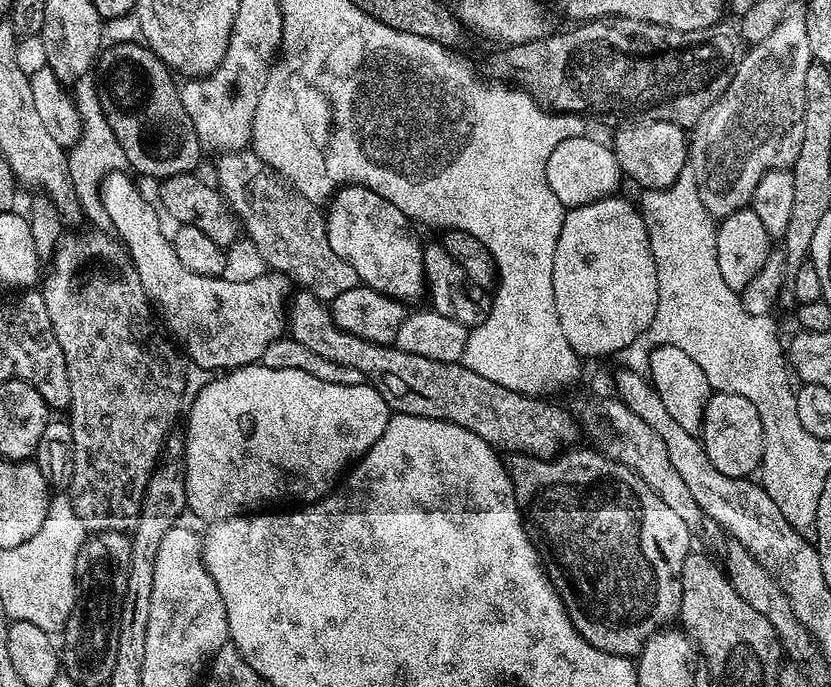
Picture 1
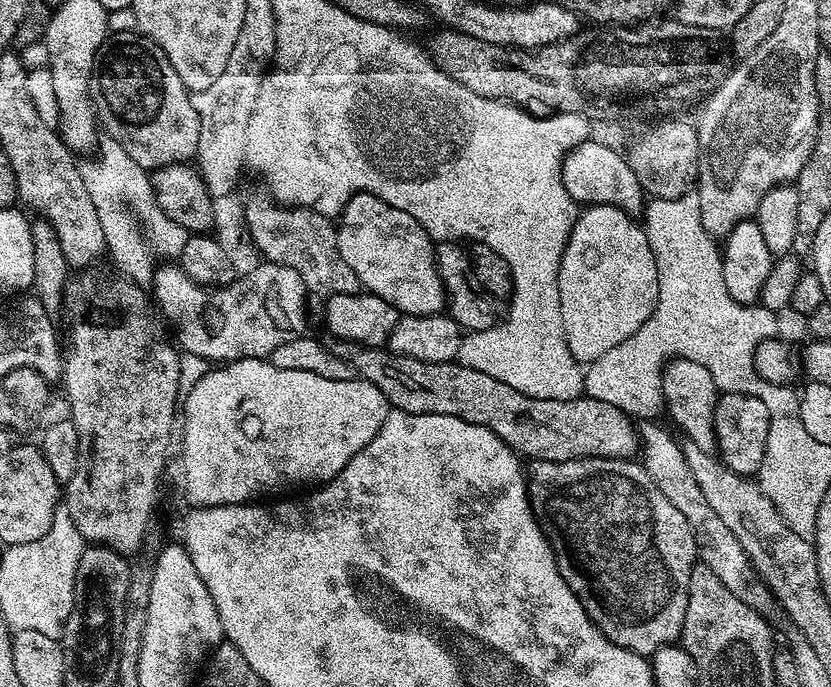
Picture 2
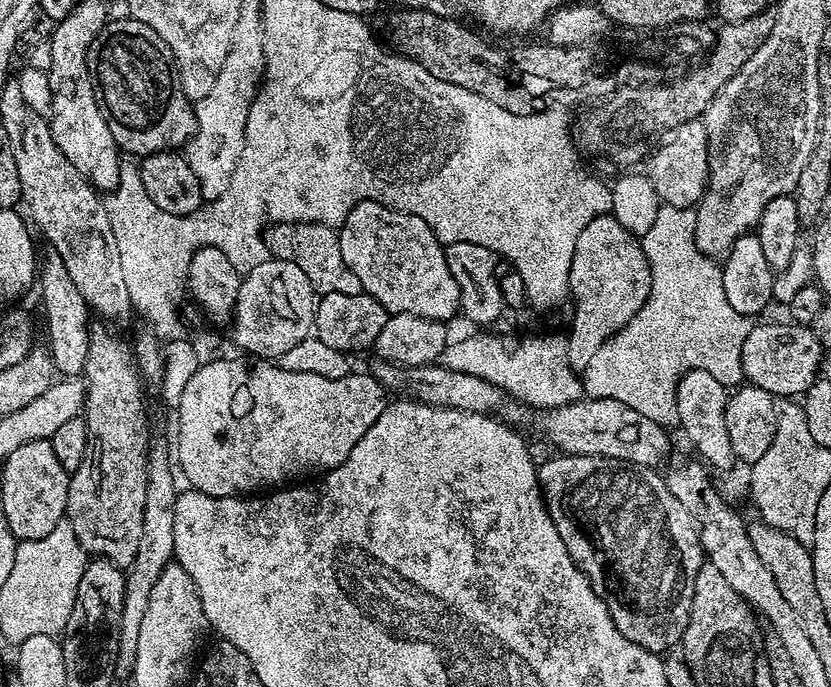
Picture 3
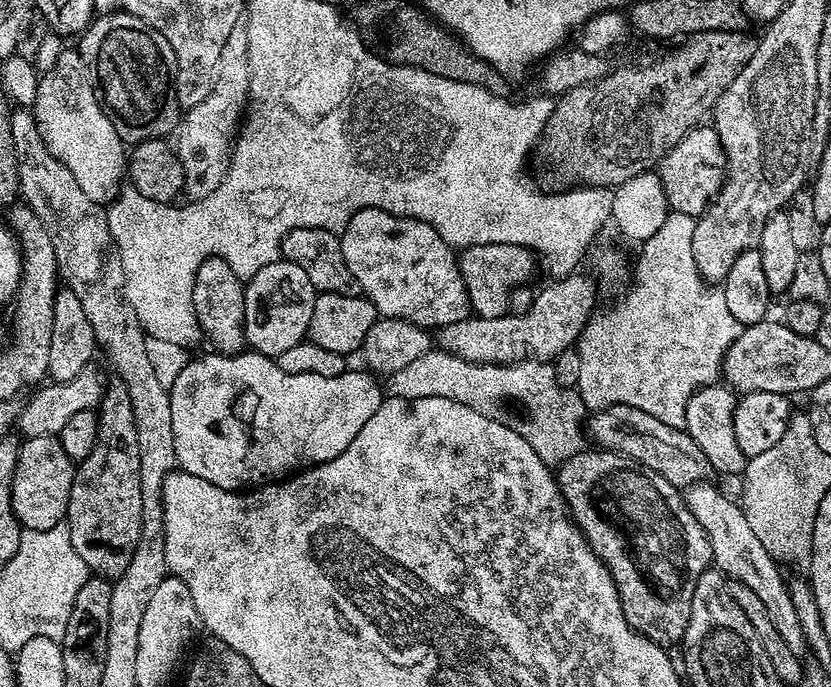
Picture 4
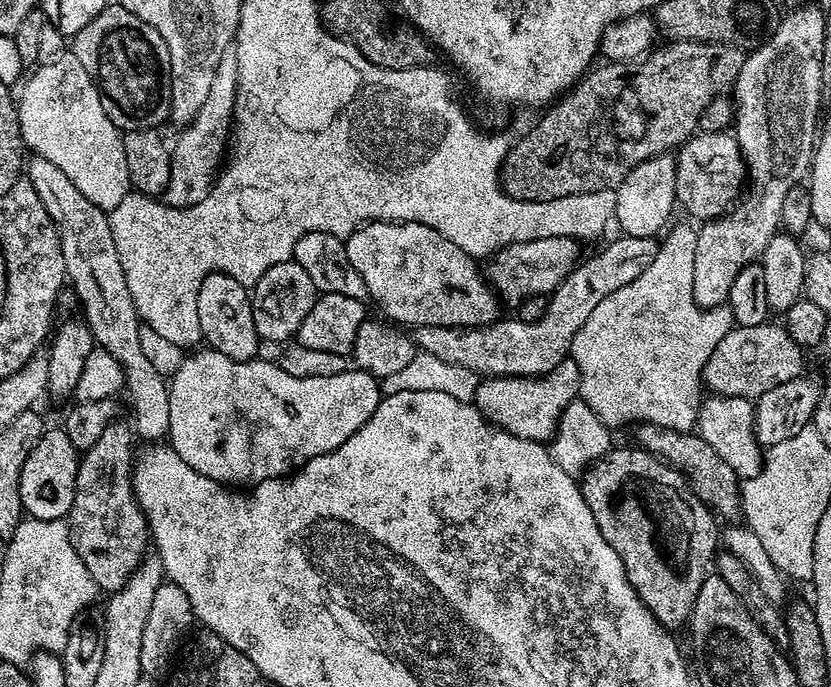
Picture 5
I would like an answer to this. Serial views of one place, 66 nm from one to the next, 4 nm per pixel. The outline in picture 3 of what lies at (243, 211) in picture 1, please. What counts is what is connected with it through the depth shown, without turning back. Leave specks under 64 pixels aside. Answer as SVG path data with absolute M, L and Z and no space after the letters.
M273 224L264 233L264 245L268 248L269 257L276 257L285 262L294 262L310 278L310 284L317 294L358 294L362 291L354 270L346 266L346 258L342 258L342 246L337 229L327 228L321 224Z

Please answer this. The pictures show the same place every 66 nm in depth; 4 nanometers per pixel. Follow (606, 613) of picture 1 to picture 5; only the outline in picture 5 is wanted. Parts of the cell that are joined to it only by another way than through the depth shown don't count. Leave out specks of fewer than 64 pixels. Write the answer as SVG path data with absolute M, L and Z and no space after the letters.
M639 446L631 447L613 447L608 455L588 465L579 481L580 490L586 506L590 508L590 514L594 514L594 522L598 522L598 530L602 530L602 538L606 538L618 558L622 558L622 566L628 581L636 587L638 598L642 598L662 627L677 630L689 623L698 590L702 590L702 582L710 575L713 567L713 553L717 551L718 540L712 537L712 531L718 520L700 502L695 502L689 508L676 508L676 483L680 480L677 469Z

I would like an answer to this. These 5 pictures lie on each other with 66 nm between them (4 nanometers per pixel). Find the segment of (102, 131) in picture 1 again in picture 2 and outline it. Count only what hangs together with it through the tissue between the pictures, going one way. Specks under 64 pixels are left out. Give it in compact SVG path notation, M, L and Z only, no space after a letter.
M104 134L98 140L100 160L93 164L84 164L82 171L86 182L86 194L90 194L90 202L94 202L94 210L98 212L98 222L102 222L102 234L106 238L106 252L121 268L127 279L141 285L147 285L153 279L154 263L148 257L142 241L136 237L136 224L124 213L124 204L136 215L138 223L144 227L144 236L148 244L160 256L179 257L180 251L186 246L189 231L178 222L168 220L166 214L158 206L150 187L150 176L145 168L138 166L114 138Z

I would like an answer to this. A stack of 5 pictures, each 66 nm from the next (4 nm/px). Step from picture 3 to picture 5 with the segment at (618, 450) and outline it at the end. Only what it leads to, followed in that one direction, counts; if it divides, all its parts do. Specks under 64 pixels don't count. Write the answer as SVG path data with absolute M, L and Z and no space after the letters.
M641 423L635 429L635 443L643 448L652 456L664 461L665 464L673 466L679 465L680 452L688 452L688 476L692 479L692 488L697 492L699 499L717 517L725 516L728 522L741 515L742 507L740 504L740 485L741 477L734 474L734 470L730 470L730 466L726 466L726 462L722 462L722 458L718 458L718 454L714 454L714 450L704 441L695 431L679 432L678 430L670 430L669 428L659 428L653 424Z

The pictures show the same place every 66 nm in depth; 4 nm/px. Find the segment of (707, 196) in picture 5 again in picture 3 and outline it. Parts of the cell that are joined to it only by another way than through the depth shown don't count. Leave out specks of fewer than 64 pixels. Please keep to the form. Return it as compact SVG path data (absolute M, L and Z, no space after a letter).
M703 119L678 126L664 142L646 160L650 186L658 194L661 205L695 209L704 196L704 187L708 185L708 143Z

